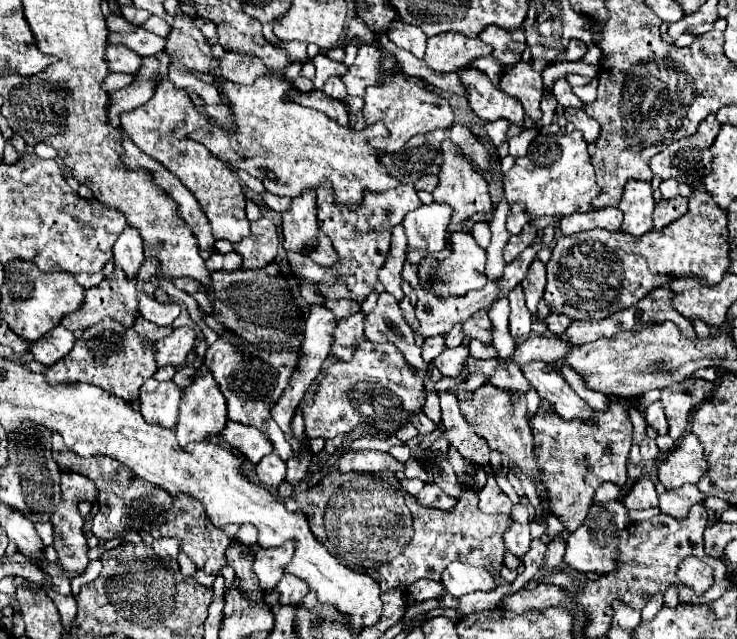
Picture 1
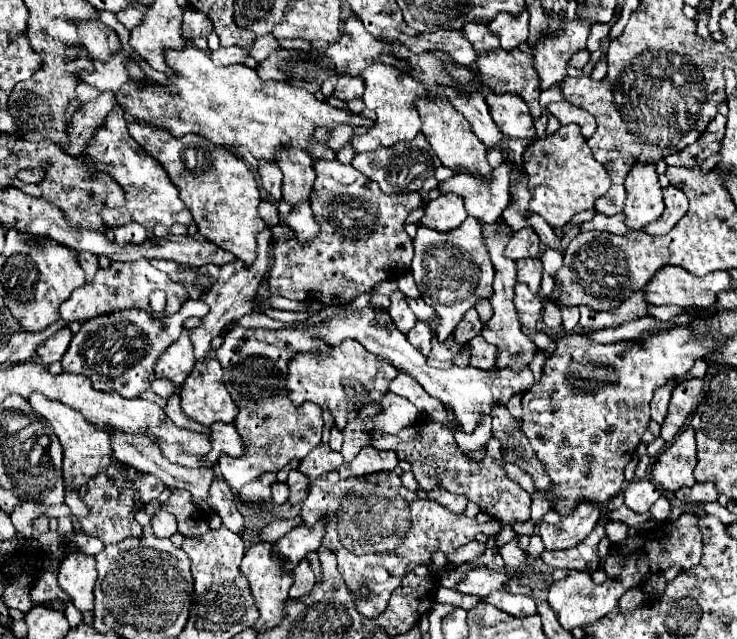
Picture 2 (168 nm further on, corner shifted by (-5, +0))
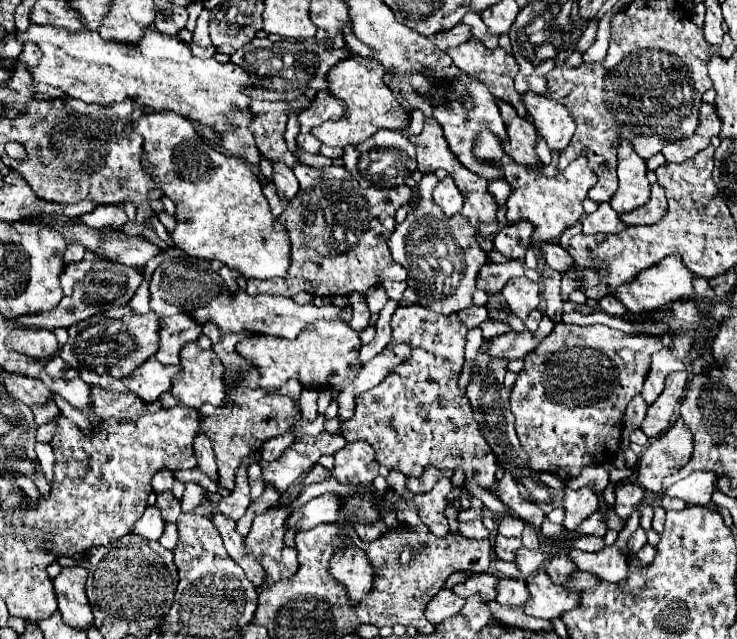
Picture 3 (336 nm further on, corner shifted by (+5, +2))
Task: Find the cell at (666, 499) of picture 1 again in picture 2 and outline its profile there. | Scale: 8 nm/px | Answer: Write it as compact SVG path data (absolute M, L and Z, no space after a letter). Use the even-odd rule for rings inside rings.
M696 483L694 487L682 487L674 495L684 503L708 503L708 501L716 501L718 497L714 483Z

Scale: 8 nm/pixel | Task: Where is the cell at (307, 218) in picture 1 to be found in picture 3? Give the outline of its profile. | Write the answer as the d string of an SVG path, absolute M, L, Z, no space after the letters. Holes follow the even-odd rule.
M260 113L256 121L252 121L252 133L256 137L256 145L260 153L274 165L286 163L288 167L296 165L296 157L288 151L284 141L288 117L284 113Z

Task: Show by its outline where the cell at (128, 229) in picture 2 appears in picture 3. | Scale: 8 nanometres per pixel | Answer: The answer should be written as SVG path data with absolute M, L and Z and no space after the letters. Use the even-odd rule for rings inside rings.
M104 205L104 207L94 209L92 213L82 215L82 221L92 229L120 231L128 223L128 217L126 217L122 205Z

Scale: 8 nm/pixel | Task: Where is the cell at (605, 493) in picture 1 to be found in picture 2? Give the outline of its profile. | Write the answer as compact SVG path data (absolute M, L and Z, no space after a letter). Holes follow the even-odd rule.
M578 503L570 515L562 517L556 525L546 521L538 523L538 535L546 549L568 549L582 543L600 519L600 507L596 503Z

